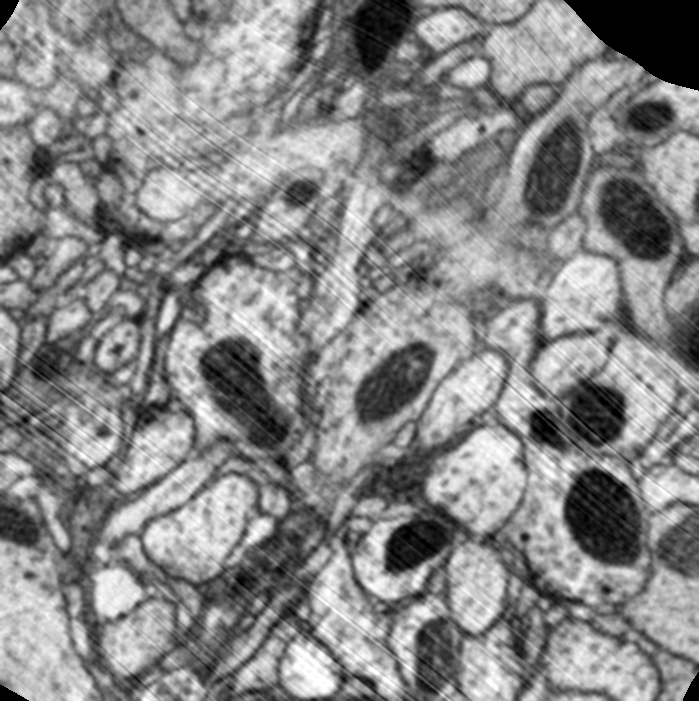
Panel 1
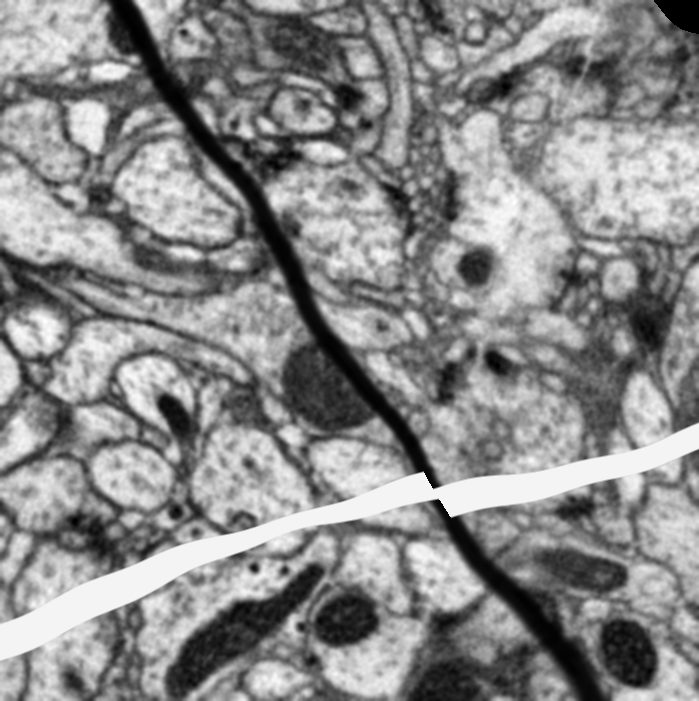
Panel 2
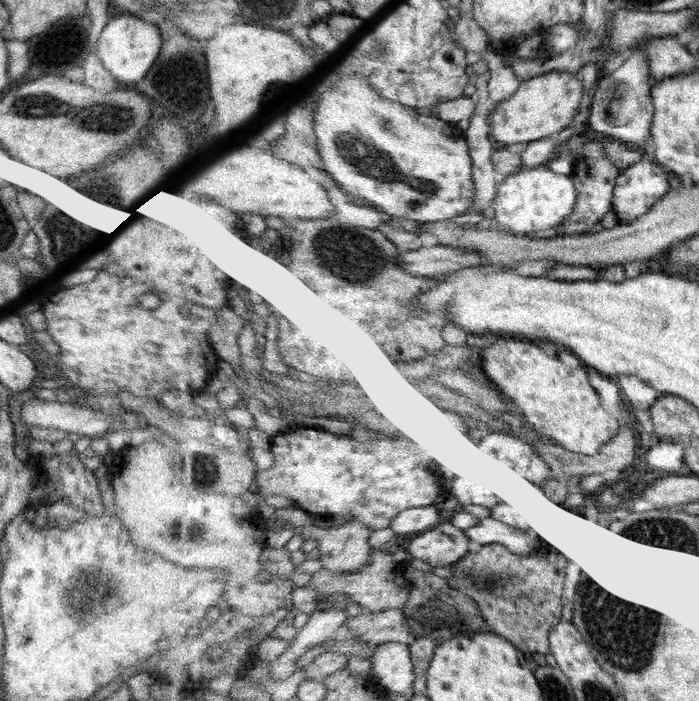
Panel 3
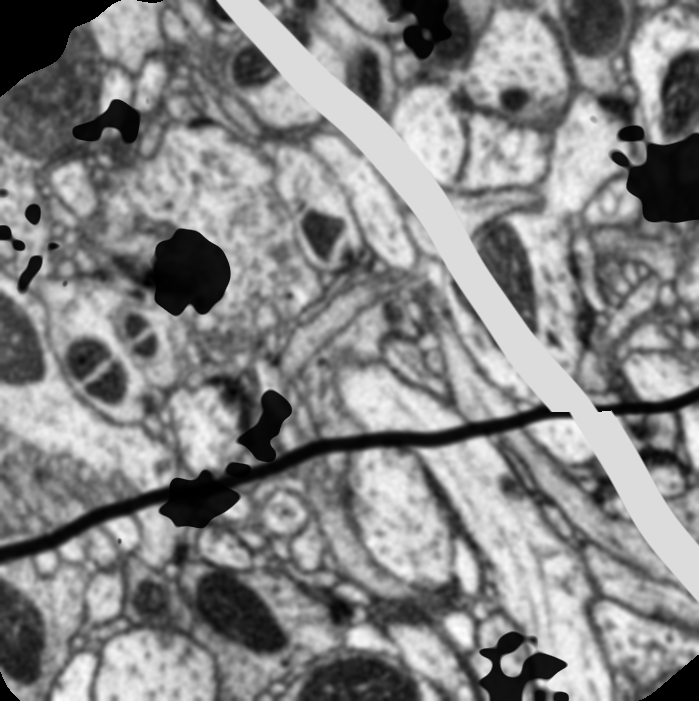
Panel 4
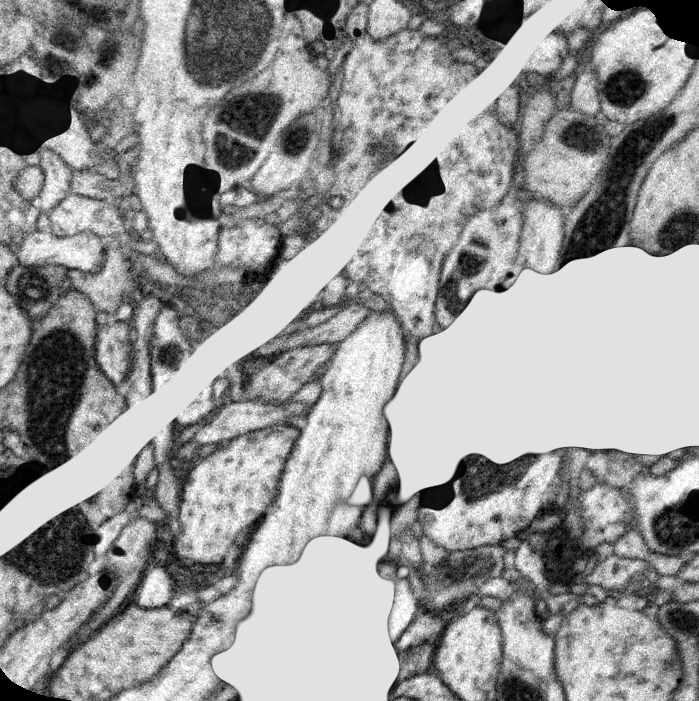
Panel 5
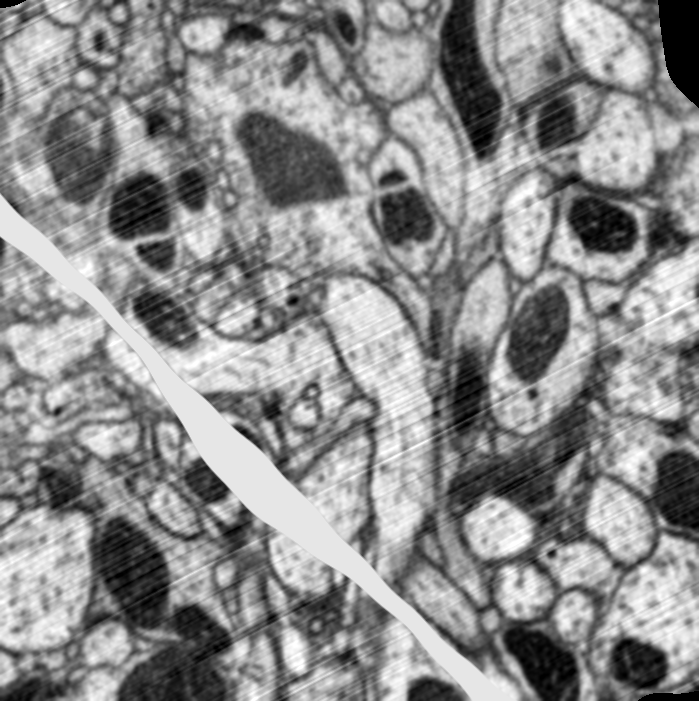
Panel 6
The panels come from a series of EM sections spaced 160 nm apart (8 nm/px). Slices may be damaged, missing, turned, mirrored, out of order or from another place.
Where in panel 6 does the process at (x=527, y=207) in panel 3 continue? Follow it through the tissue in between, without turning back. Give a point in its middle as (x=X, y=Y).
(x=498, y=532)

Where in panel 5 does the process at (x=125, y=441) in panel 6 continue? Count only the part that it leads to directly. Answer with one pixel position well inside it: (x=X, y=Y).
(x=83, y=253)

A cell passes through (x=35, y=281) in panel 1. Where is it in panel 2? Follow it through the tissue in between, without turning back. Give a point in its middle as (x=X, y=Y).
(x=442, y=58)

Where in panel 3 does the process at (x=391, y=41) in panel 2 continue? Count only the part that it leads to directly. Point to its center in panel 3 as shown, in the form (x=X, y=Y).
(x=346, y=547)

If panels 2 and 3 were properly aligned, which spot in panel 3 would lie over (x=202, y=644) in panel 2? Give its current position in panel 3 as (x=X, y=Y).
(x=397, y=21)

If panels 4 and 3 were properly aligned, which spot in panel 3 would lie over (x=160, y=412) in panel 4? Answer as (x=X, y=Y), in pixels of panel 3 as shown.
(x=256, y=504)

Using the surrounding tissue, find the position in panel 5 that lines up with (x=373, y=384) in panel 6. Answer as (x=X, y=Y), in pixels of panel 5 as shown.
(x=336, y=401)

